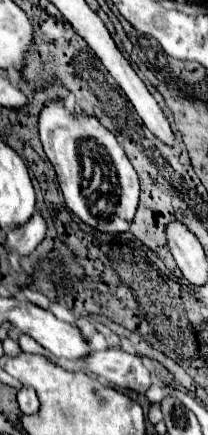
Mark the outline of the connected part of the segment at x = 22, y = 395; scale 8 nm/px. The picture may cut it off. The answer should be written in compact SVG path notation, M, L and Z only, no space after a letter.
M22 384L22 388L18 390L18 404L20 404L20 408L22 408L24 414L34 414L38 410L36 390L32 390L32 386Z

